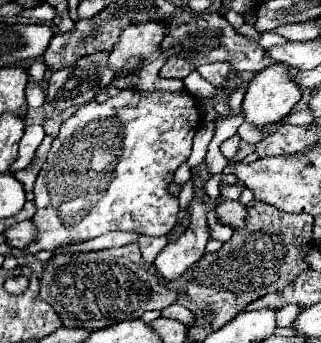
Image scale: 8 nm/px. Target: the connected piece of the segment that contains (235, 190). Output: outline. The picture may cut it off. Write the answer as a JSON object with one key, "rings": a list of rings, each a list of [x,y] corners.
{"rings":[[[237,181],[235,185],[225,185],[225,183],[221,183],[221,195],[219,195],[219,197],[223,197],[223,199],[239,199],[243,189],[245,189],[245,185],[243,185],[241,181]]]}

